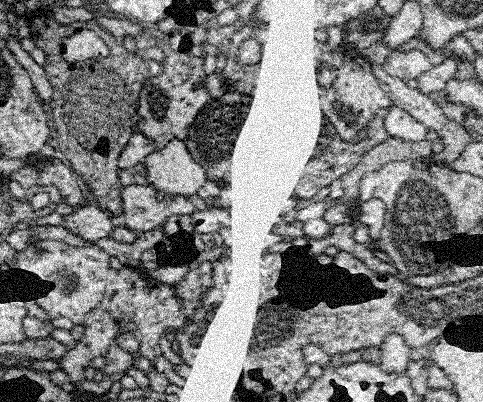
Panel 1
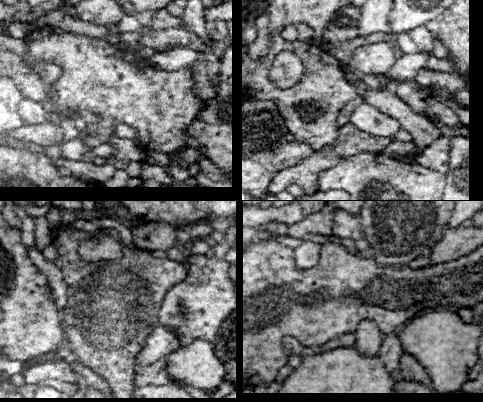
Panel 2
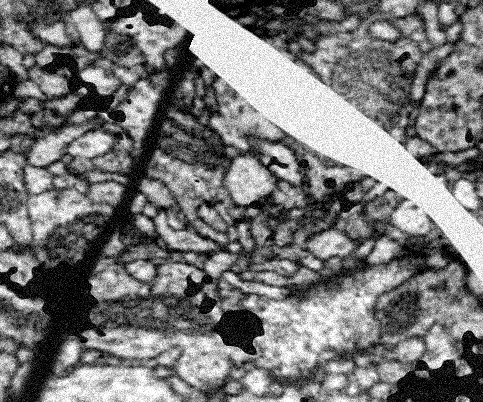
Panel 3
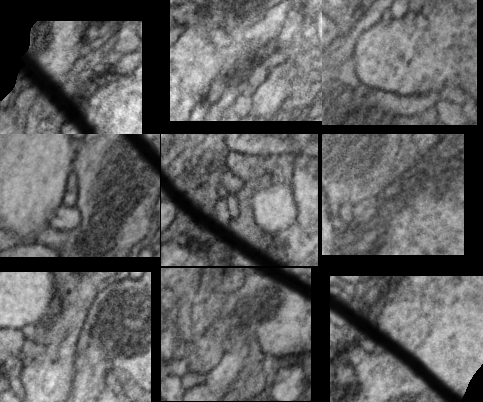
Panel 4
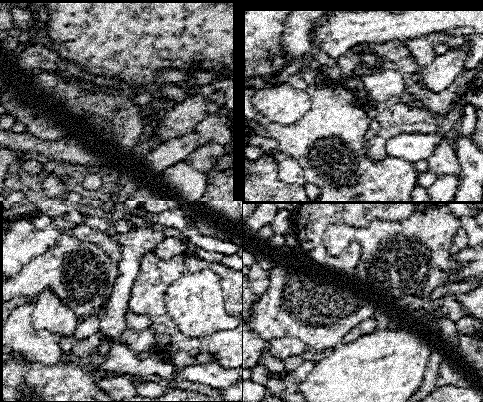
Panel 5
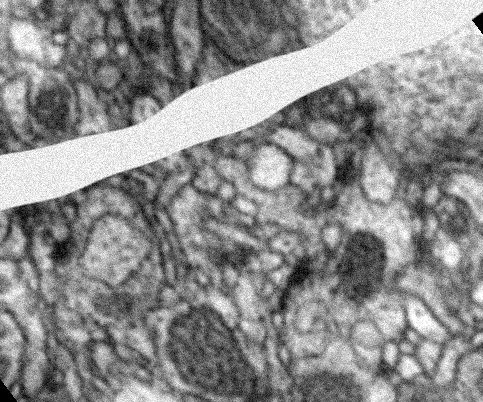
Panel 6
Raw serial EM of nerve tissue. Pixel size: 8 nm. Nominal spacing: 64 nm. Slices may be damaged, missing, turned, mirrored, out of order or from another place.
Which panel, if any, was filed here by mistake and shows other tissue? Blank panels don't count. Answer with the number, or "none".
none

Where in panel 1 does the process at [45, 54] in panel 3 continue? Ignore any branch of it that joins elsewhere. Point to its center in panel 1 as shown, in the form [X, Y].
[461, 47]

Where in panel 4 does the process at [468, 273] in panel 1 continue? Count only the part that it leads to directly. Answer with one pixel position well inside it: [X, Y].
[88, 377]

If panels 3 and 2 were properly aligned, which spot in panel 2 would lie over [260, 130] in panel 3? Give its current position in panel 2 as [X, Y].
[184, 311]

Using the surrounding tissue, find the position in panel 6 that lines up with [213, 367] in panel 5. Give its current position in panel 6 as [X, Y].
[71, 294]

